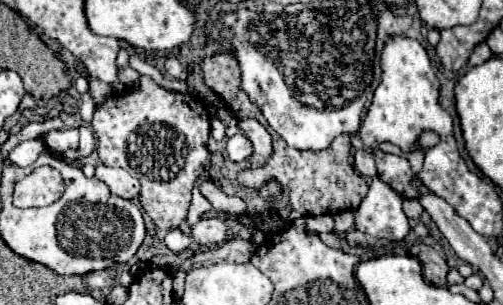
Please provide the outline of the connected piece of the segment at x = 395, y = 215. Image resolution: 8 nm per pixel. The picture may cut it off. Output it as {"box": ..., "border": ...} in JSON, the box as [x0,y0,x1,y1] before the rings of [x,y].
{"box":[353,177,409,241],"border":[[[379,177],[369,185],[367,197],[353,211],[355,227],[373,237],[401,241],[409,233],[409,219],[401,207],[403,199]]]}

